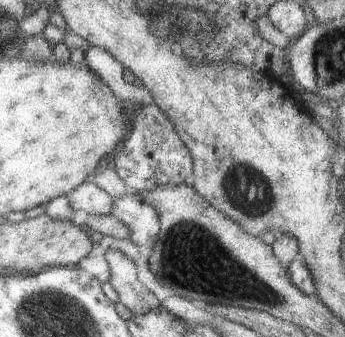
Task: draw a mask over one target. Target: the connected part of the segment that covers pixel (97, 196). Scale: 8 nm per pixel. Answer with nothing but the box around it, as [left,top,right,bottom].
[68,180,114,215]

